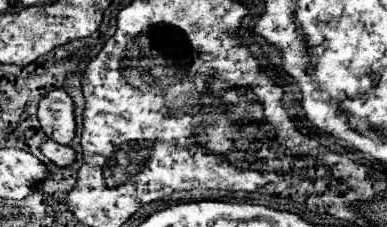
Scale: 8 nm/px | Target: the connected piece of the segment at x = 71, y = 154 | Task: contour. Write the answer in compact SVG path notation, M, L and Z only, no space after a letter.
M47 140L47 142L41 144L41 154L47 156L57 166L69 166L75 160L75 150L73 148L63 146L59 142L53 142L53 140Z

